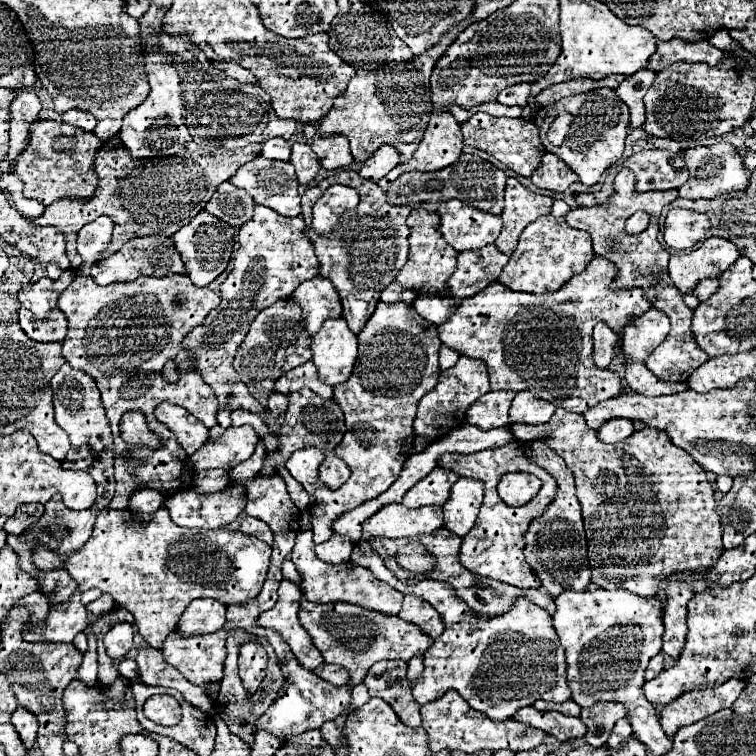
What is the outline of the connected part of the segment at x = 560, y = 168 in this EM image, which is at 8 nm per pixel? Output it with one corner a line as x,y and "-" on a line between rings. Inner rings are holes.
545,153
541,159
541,165
533,171
531,175
533,185
541,187
541,189
551,189
555,193
563,193
569,189
571,183
577,181
577,177
573,177
573,171
553,153

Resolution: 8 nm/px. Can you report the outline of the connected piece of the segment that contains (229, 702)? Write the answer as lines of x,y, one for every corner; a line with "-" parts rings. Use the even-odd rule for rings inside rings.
233,629
233,631
229,633
229,637
227,637
225,675
223,675
221,683
223,683
223,689
221,689
221,693
219,693
219,699
217,699
215,707
217,707
219,715
225,719
225,723
229,725
229,729
231,729
237,737
241,737
241,739
251,747
251,745
255,743
255,731
257,731
255,725
257,725
257,719
269,709
269,705
275,701
279,689
281,689
283,683
285,683
283,671
279,669
279,659
275,657
275,651
273,651
273,647
269,645
269,641
267,641
265,637
255,637
255,635
247,633
245,629
-
243,639
255,639
255,641
259,641
259,643
263,643
263,647
267,649
267,655
269,655
267,675
265,675
265,679
261,681
261,687
259,687
259,691
257,691
253,697
249,697
249,695
245,693
245,689
243,689
243,685
241,685
241,679
239,679
239,675
237,675
237,655
239,655
239,647
241,647

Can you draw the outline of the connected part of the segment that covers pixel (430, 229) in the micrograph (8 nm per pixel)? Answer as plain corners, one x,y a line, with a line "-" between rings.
413,209
409,219
407,219
407,225
411,229
411,235
409,235
409,243
411,243
409,261
399,271
397,281
403,287
413,287
413,291
419,291
419,293
431,291
431,293
446,294
446,282
456,269
458,252
441,237
439,215
429,213
425,209

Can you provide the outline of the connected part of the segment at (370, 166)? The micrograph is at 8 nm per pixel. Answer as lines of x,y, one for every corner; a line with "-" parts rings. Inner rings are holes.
383,145
373,157
371,161
365,161
365,165
359,169
359,175
369,179
369,181
379,181
383,179
395,165
398,165
400,155
398,151
395,151
393,147
387,147

